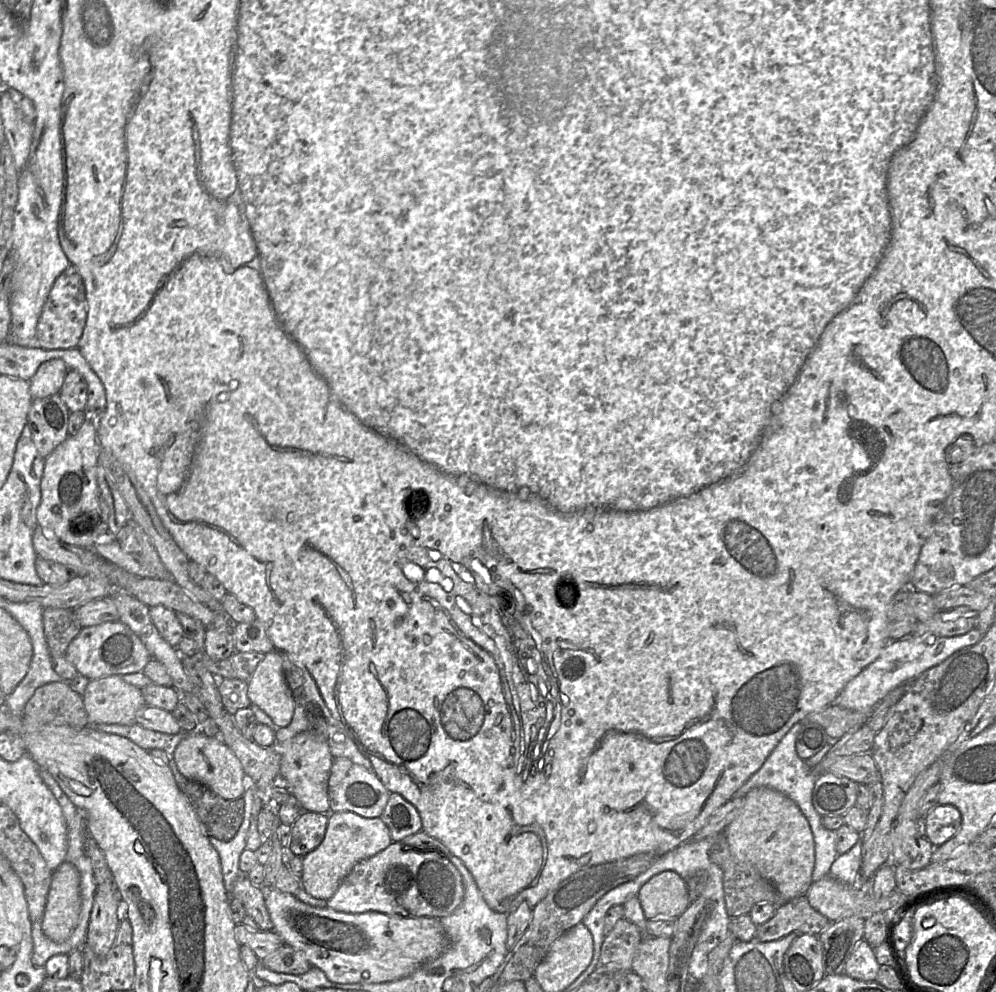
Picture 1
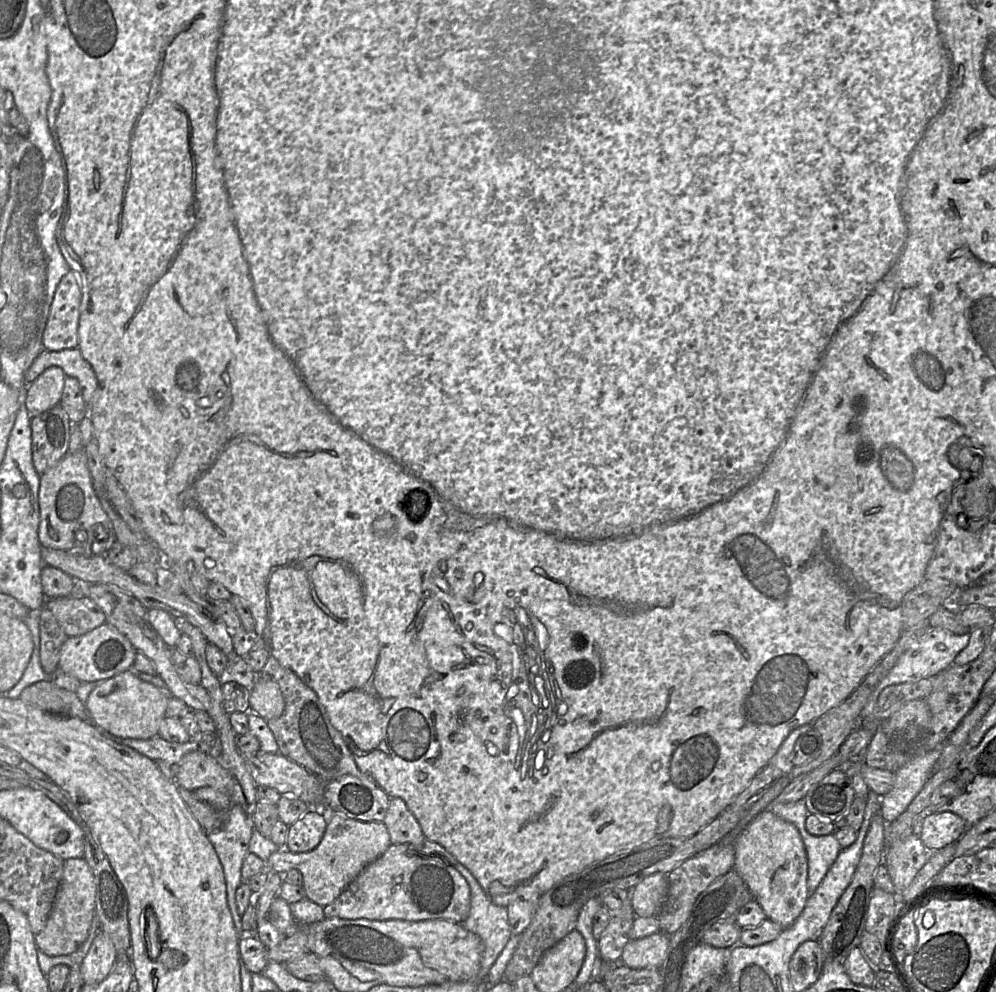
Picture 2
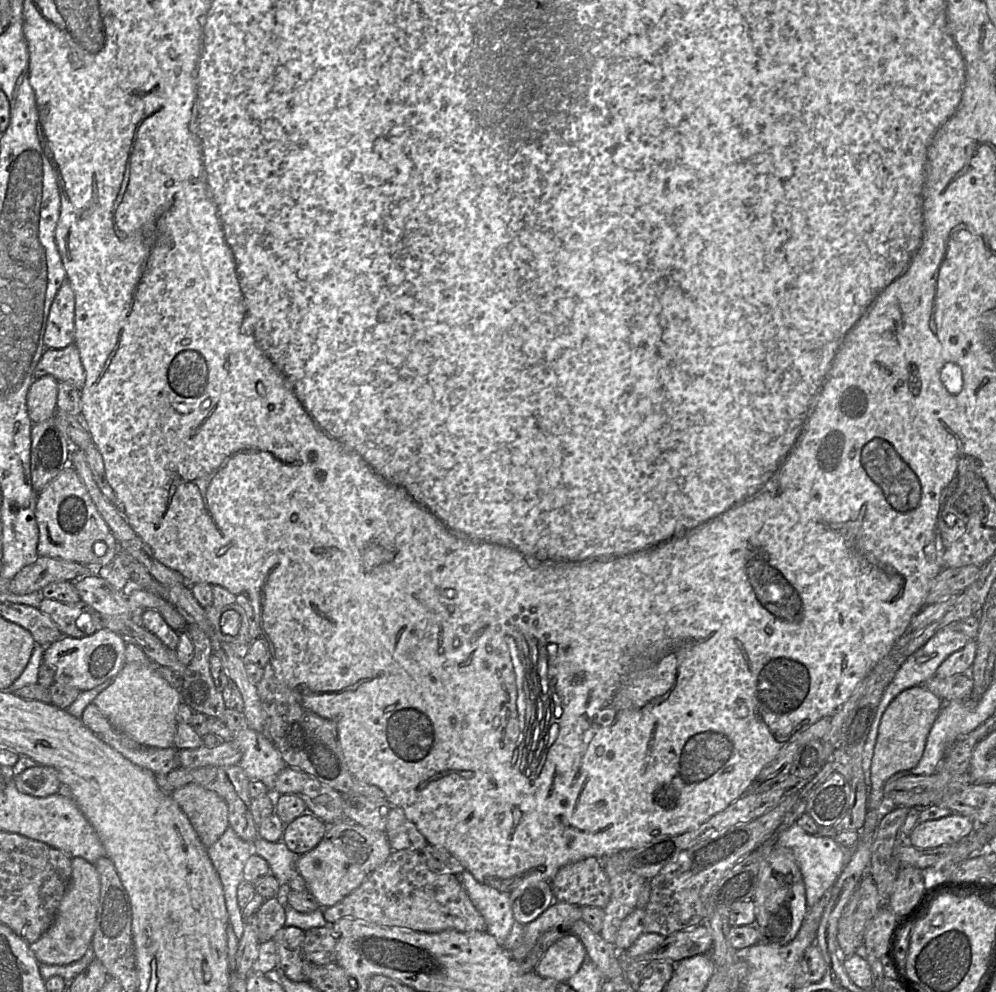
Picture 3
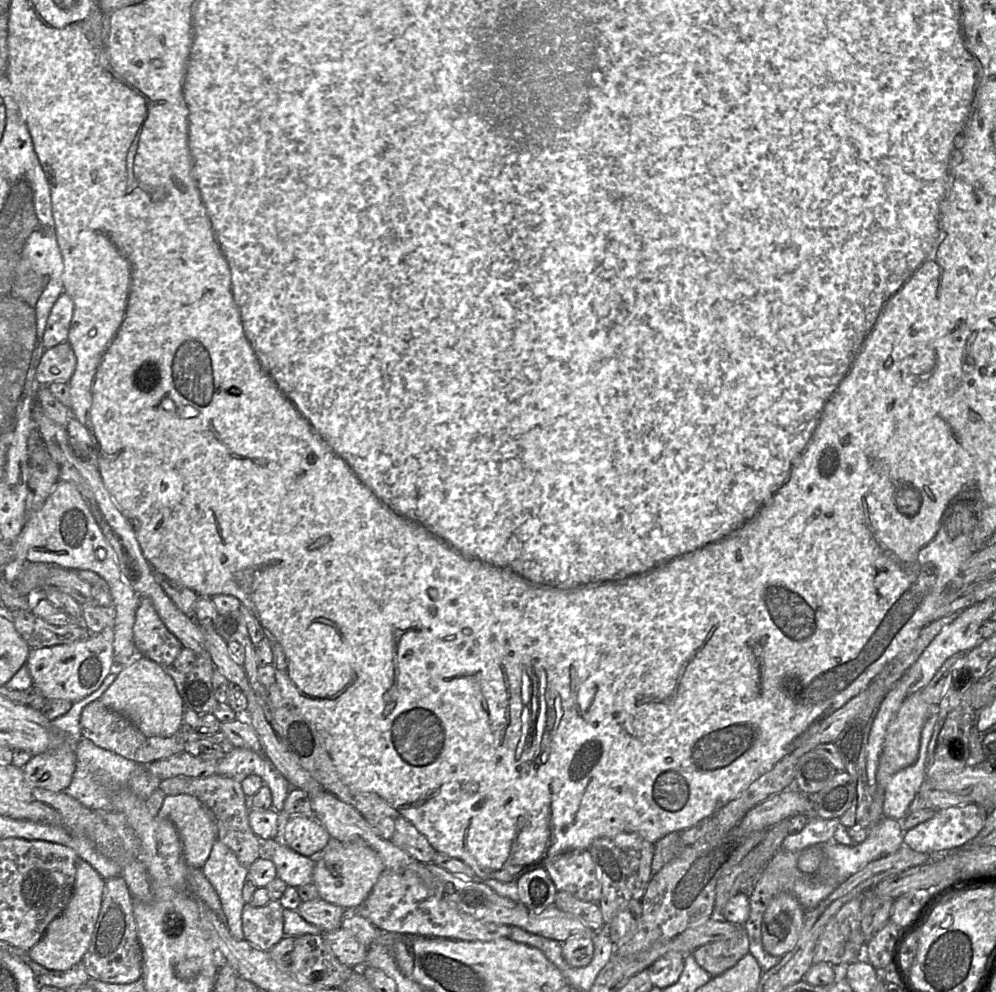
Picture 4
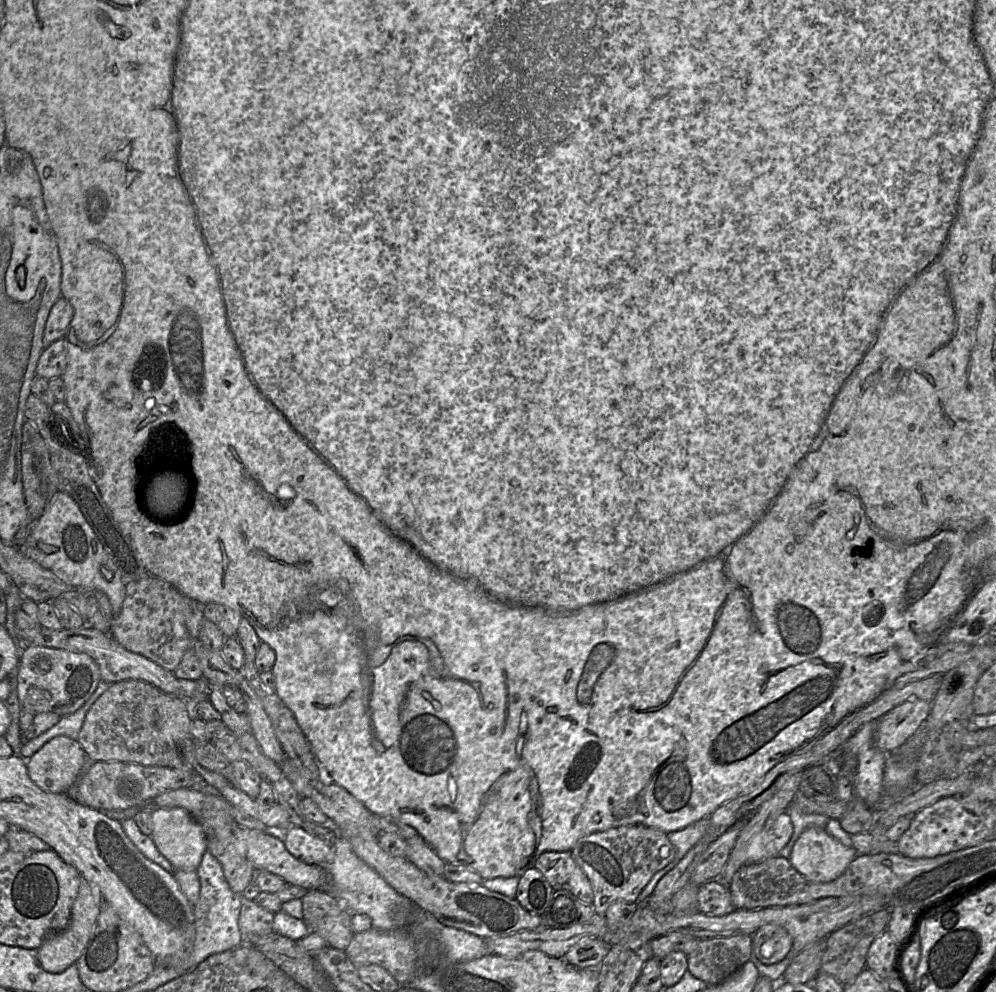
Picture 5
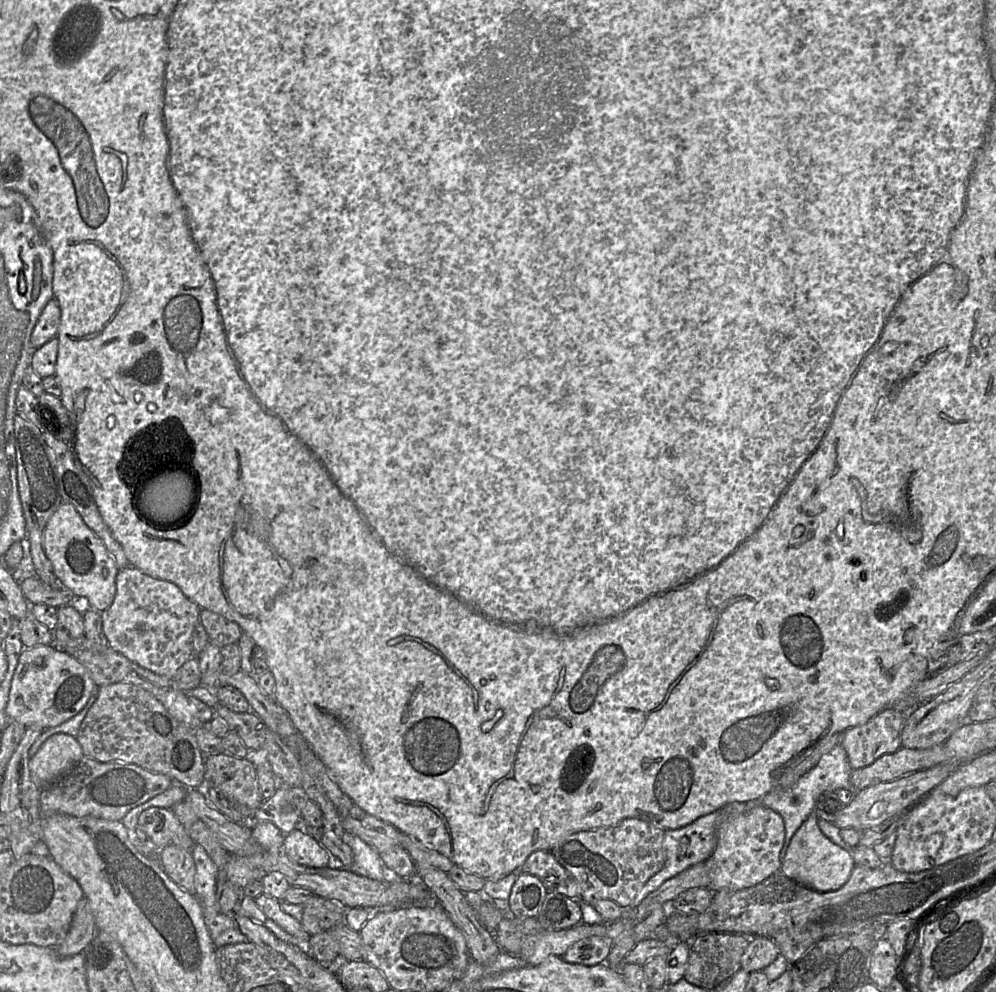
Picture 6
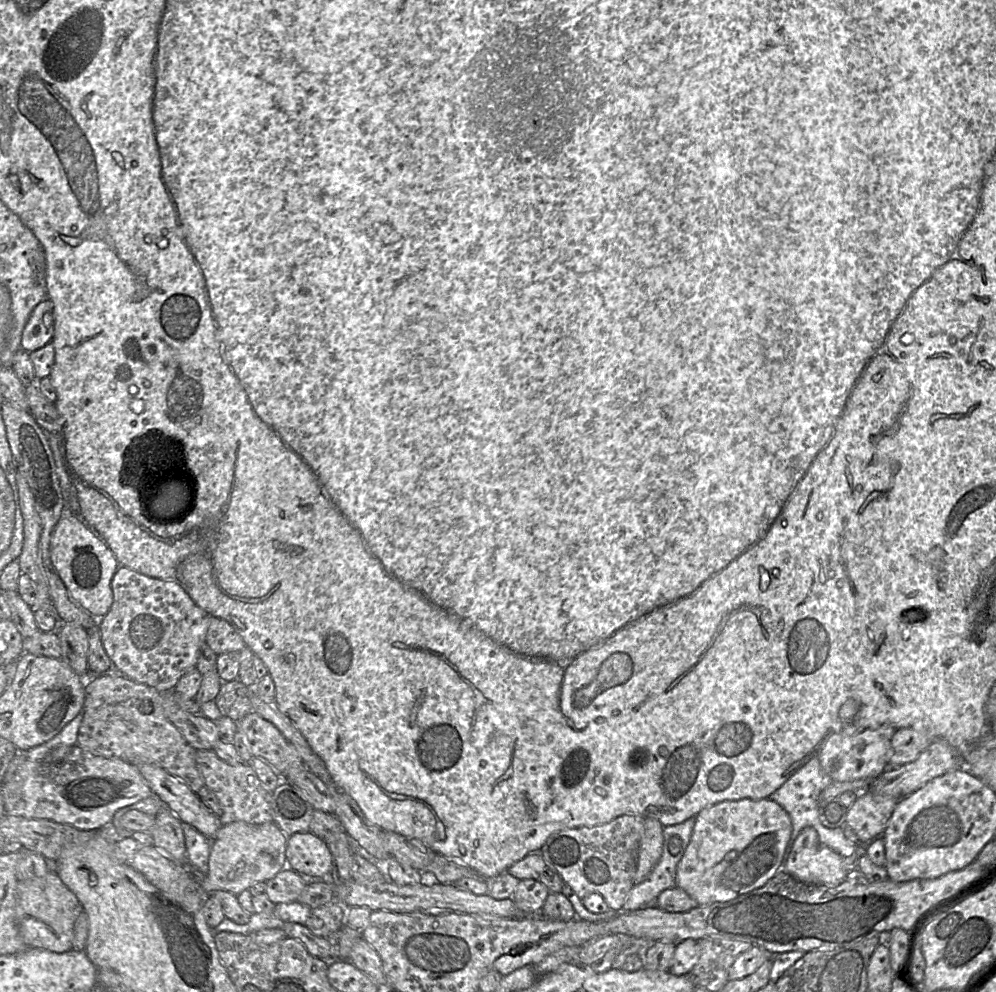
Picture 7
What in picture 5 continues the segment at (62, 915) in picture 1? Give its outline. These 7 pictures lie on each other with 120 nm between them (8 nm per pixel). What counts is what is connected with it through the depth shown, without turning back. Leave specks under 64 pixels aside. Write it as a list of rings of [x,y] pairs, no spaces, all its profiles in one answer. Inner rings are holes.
[[[81,877],[78,895],[72,905],[67,928],[61,932],[50,934],[38,949],[38,961],[45,971],[61,973],[77,962],[91,937],[102,904],[103,898],[99,888]]]

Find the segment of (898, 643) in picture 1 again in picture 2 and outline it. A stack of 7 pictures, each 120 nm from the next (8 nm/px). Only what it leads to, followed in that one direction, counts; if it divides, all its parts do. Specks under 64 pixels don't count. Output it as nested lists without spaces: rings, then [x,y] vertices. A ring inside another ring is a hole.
[[[930,628],[928,631],[926,631],[917,642],[915,642],[899,657],[894,667],[878,683],[871,693],[865,707],[862,709],[864,725],[866,725],[866,717],[871,716],[878,696],[882,690],[891,685],[914,682],[923,678],[929,678],[936,675],[940,671],[947,669],[953,664],[957,654],[968,645],[969,639],[969,633],[956,635],[942,628]]]

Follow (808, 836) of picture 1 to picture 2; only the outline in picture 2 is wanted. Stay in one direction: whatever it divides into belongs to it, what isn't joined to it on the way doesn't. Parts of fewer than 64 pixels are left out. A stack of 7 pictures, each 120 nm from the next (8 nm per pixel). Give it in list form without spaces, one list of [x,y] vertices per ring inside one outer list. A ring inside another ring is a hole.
[[[764,809],[738,834],[734,842],[734,869],[747,884],[752,898],[757,901],[767,919],[778,923],[783,929],[790,927],[801,915],[810,896],[807,888],[808,860],[802,837],[792,823]]]

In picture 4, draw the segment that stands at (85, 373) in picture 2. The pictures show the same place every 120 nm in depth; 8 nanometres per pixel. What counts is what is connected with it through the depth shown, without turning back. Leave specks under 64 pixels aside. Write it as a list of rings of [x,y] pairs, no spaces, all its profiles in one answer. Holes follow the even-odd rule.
[[[65,341],[45,349],[36,369],[35,379],[40,386],[48,386],[55,381],[68,383],[75,368],[75,353],[70,344]]]

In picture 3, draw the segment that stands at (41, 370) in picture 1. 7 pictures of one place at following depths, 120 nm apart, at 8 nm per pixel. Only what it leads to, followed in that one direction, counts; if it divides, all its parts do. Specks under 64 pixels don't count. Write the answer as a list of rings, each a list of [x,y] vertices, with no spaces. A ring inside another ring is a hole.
[[[44,375],[32,382],[26,404],[33,424],[54,416],[57,410],[58,383],[59,381],[52,375]]]

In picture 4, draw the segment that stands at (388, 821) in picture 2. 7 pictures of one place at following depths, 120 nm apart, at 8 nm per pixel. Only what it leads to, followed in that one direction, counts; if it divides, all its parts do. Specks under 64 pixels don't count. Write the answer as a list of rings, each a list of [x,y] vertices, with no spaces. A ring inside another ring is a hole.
[[[400,815],[394,819],[394,824],[394,834],[389,841],[420,862],[432,862],[436,850],[427,838],[410,821]]]

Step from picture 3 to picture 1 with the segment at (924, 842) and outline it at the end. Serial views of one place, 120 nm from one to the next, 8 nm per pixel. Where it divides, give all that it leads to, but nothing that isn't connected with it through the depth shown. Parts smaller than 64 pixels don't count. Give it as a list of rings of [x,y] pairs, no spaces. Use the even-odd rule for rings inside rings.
[[[938,804],[926,816],[926,838],[938,847],[960,830],[962,816],[957,807],[951,804]]]

